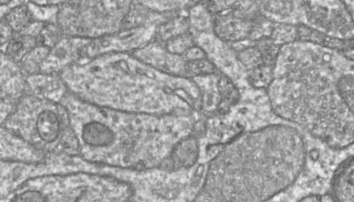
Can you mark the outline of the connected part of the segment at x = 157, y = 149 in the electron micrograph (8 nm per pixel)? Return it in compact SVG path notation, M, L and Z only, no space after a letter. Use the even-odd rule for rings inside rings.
M69 91L62 97L60 103L69 113L69 126L80 146L79 155L89 162L123 168L158 167L164 159L171 157L180 141L193 134L193 126L197 120L195 115L130 113L99 107L81 100Z

